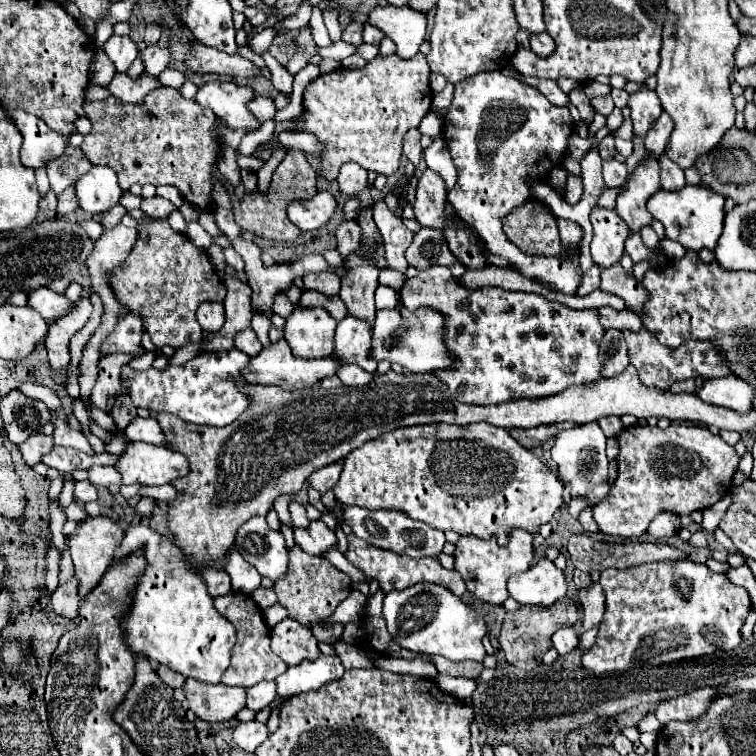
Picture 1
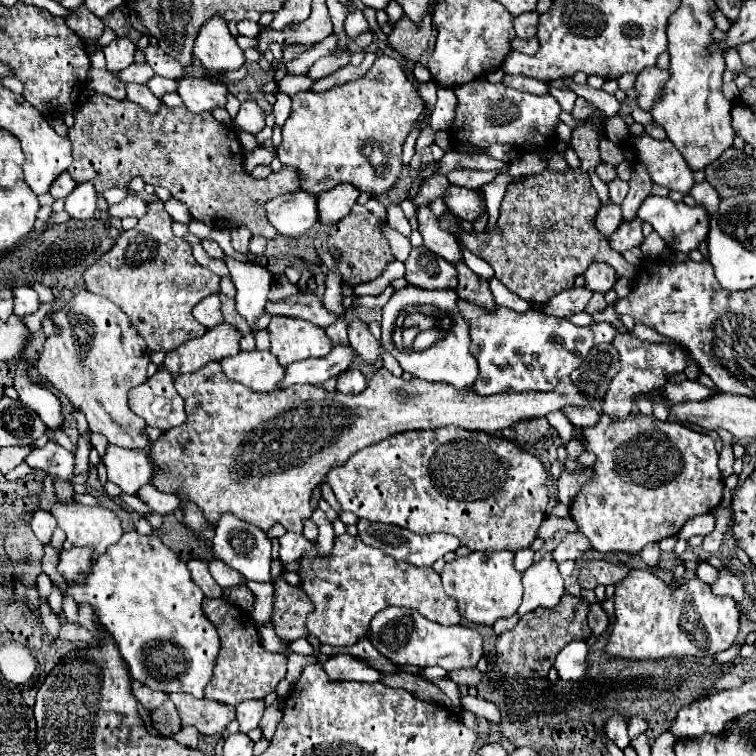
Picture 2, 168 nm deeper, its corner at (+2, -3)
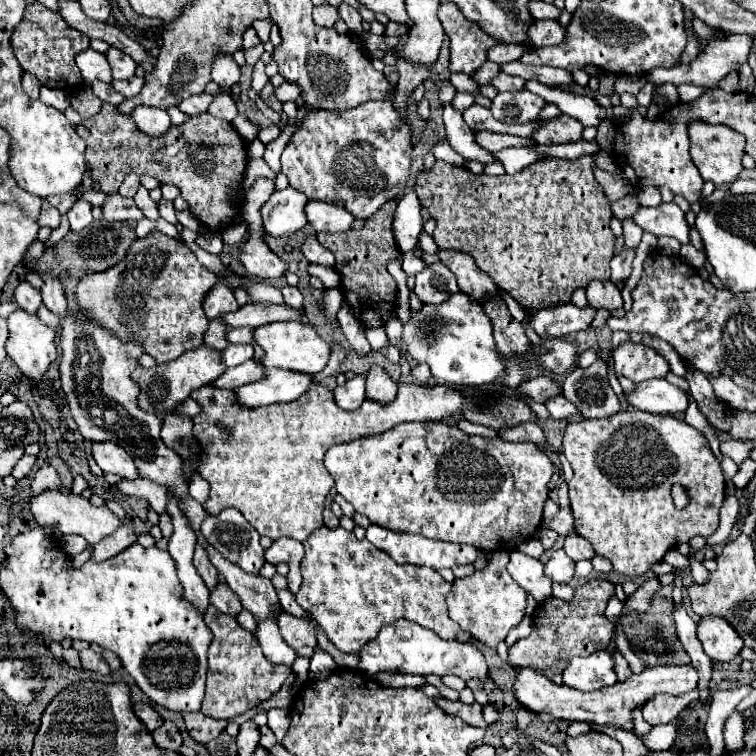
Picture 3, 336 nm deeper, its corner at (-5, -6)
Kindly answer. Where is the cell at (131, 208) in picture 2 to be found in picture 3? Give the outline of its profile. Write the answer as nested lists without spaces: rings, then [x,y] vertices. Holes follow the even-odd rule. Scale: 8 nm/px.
[[[109,194],[103,204],[103,218],[109,222],[115,220],[139,220],[143,218],[143,212],[139,212],[139,206],[133,202],[133,198],[123,198],[121,194]]]

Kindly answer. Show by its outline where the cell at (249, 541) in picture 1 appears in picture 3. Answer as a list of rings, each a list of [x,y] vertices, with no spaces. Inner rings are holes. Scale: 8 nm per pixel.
[[[225,508],[221,514],[217,516],[207,516],[203,520],[203,536],[207,536],[207,540],[223,554],[227,556],[227,560],[235,562],[241,570],[245,570],[247,574],[259,574],[263,564],[265,564],[265,550],[259,544],[259,532],[255,528],[251,528],[251,524],[243,518],[243,514],[235,508]]]

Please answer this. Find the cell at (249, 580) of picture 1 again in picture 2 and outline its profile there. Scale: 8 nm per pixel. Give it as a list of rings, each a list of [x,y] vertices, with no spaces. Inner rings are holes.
[[[218,559],[216,561],[210,561],[210,573],[214,577],[214,581],[220,585],[220,587],[232,587],[232,585],[238,585],[242,581],[240,573],[236,573],[234,569],[226,567],[224,563],[220,563]]]

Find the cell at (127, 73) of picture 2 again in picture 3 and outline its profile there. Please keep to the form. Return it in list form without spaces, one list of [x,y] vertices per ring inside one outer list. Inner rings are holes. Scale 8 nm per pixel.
[[[133,76],[129,80],[113,80],[113,88],[117,92],[121,92],[125,98],[137,96],[143,90],[143,86],[145,86],[145,78],[137,78],[137,76]]]

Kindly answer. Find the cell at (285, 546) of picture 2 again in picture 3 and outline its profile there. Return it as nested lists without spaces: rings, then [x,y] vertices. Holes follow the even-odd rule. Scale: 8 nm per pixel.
[[[279,538],[271,544],[271,548],[265,550],[265,560],[271,564],[279,564],[285,562],[289,566],[289,590],[293,594],[297,594],[299,586],[301,586],[301,572],[299,572],[299,564],[305,556],[303,544],[299,540],[291,540],[291,538]]]

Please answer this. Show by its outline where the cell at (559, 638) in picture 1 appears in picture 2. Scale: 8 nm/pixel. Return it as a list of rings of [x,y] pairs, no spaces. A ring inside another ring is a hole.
[[[572,641],[556,657],[558,677],[564,681],[582,681],[588,677],[588,643]]]

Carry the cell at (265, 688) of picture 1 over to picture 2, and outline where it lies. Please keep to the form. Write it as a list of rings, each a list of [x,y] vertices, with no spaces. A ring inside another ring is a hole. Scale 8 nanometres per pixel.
[[[244,701],[236,707],[236,721],[240,725],[240,733],[250,733],[258,727],[258,721],[264,713],[264,701]]]

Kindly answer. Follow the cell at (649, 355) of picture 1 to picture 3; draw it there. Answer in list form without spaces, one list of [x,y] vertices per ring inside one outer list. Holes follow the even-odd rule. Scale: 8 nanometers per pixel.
[[[631,340],[619,344],[613,350],[615,360],[615,376],[625,376],[635,384],[651,380],[651,378],[665,378],[669,374],[669,362],[651,346],[635,344]]]

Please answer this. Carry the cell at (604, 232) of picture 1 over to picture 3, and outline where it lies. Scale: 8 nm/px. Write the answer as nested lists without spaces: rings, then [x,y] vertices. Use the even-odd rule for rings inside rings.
[[[593,280],[587,286],[587,300],[589,300],[589,306],[593,306],[593,308],[615,310],[615,308],[621,308],[623,306],[621,290],[611,280],[607,280],[607,282]]]

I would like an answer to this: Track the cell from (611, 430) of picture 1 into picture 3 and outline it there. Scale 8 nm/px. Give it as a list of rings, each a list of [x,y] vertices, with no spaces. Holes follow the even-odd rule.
[[[555,396],[555,400],[547,400],[545,406],[555,420],[567,420],[567,418],[579,414],[579,410],[565,396]]]

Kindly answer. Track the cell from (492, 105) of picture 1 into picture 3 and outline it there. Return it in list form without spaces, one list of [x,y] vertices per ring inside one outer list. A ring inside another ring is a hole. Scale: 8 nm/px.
[[[529,90],[523,92],[501,92],[491,100],[491,112],[493,118],[501,122],[531,122],[535,120],[541,110],[547,106],[547,102],[531,94]]]

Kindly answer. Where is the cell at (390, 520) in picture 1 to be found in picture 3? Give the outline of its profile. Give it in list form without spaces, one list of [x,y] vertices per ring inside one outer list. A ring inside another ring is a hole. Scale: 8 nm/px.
[[[371,524],[367,528],[367,540],[375,548],[387,552],[397,564],[427,566],[427,568],[433,568],[433,570],[453,568],[457,564],[469,564],[469,562],[475,562],[477,556],[491,558],[491,552],[479,552],[477,548],[471,548],[467,544],[455,544],[455,542],[443,542],[443,540],[429,540],[429,538],[419,536],[419,534],[399,534],[399,532],[393,532],[389,528],[381,528],[381,526],[375,526],[375,524]]]

